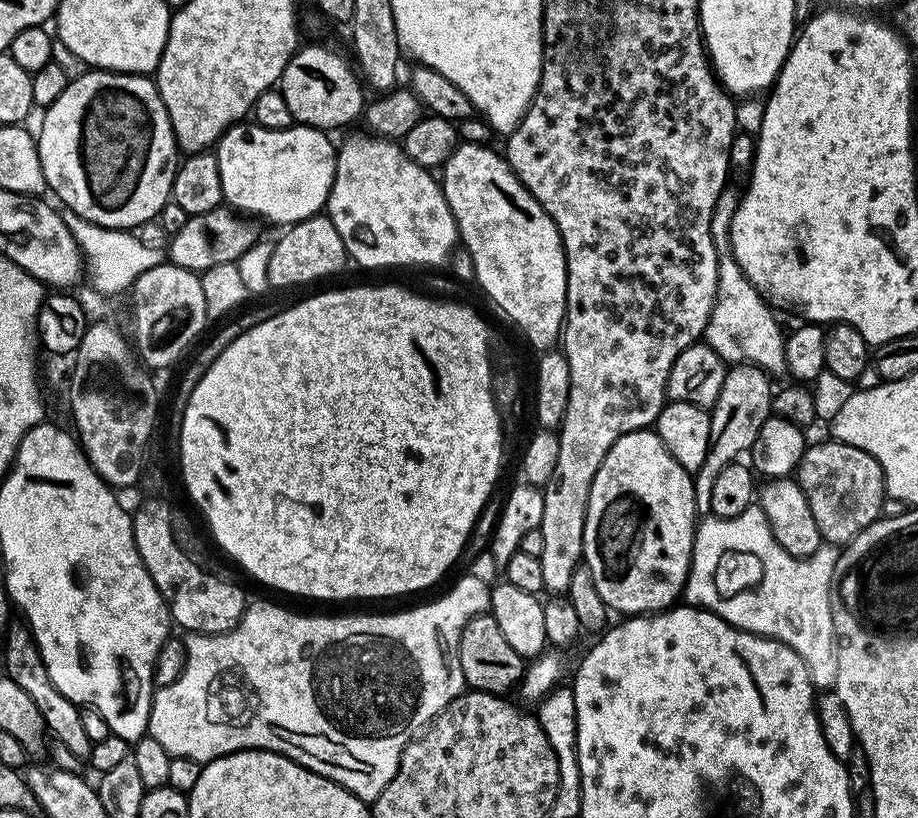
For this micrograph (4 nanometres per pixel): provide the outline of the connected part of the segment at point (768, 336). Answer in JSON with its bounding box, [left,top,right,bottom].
[703,180,786,374]

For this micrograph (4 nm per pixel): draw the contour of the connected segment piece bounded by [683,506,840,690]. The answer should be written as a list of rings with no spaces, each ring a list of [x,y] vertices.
[[[759,506],[742,510],[742,514],[734,518],[708,514],[699,521],[696,529],[692,565],[688,571],[688,581],[684,584],[683,599],[689,605],[721,616],[728,624],[741,628],[743,632],[767,636],[770,640],[785,644],[800,655],[817,689],[832,690],[838,678],[836,635],[832,621],[832,576],[837,575],[836,563],[839,557],[839,551],[832,546],[822,546],[814,550],[812,556],[791,556],[782,550],[774,538],[770,522]]]

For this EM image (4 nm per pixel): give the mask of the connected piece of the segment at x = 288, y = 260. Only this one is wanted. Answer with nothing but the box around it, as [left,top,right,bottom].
[268,214,349,288]

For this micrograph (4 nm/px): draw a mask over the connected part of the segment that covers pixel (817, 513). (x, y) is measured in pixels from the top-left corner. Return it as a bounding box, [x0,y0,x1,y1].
[798,440,886,546]

